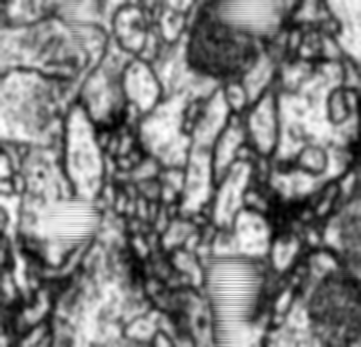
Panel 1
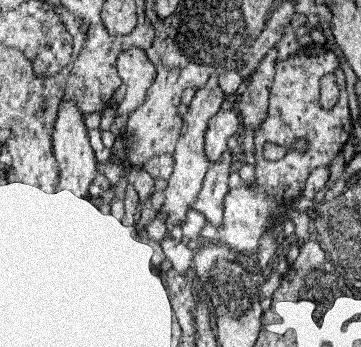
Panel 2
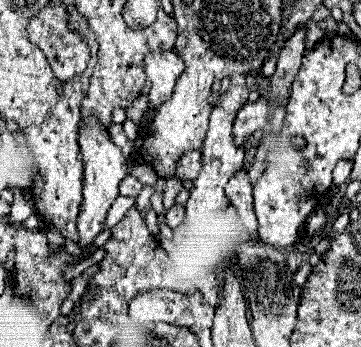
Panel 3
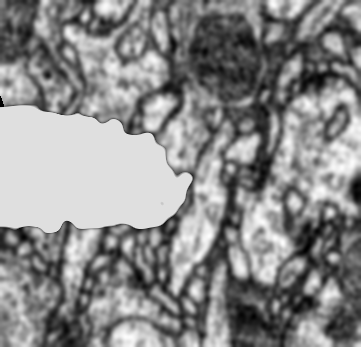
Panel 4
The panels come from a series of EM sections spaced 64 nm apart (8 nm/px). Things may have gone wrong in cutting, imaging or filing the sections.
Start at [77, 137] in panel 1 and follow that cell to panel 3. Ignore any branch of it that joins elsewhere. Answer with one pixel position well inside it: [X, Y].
[104, 166]

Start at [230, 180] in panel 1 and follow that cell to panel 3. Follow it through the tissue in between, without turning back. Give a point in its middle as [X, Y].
[240, 192]

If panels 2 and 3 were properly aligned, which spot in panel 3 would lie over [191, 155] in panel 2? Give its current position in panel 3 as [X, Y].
[217, 148]

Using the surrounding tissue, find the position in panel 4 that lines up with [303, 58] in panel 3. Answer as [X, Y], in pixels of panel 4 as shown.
[292, 95]

